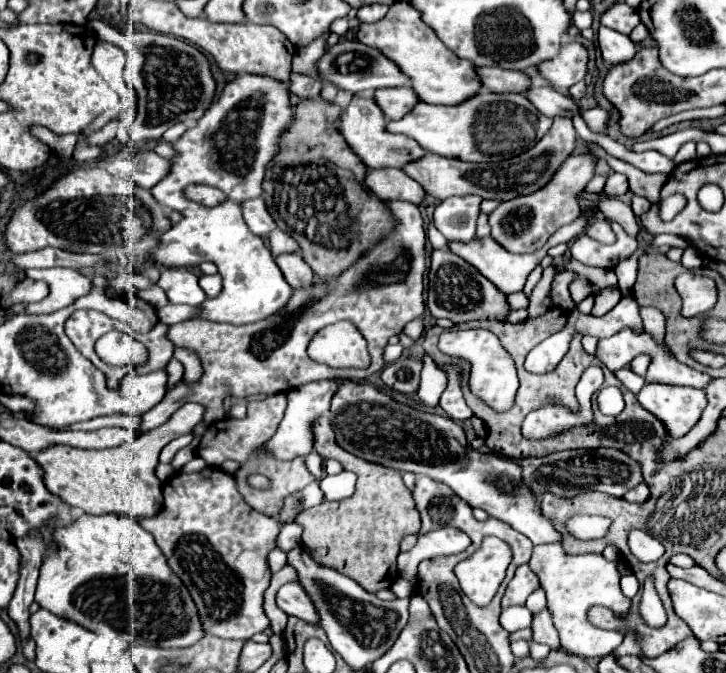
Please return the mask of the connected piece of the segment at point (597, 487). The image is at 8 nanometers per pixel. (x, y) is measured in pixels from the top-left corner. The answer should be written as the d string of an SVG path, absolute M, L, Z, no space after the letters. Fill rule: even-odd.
M598 447L598 449L572 449L572 451L560 451L550 453L546 457L534 457L534 459L522 459L522 479L530 489L542 497L544 491L556 493L556 495L576 495L582 491L604 491L616 497L622 497L632 503L643 503L650 497L650 490L646 483L642 483L640 465L632 461L624 451L612 449L612 447Z

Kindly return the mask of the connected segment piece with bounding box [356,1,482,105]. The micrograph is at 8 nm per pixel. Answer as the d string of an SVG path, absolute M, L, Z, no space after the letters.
M396 1L382 21L360 25L356 39L364 45L380 49L388 59L392 59L410 77L412 89L424 103L460 105L460 101L466 101L482 91L474 65L452 55L452 51L444 47L436 33L420 19L420 13L406 1Z

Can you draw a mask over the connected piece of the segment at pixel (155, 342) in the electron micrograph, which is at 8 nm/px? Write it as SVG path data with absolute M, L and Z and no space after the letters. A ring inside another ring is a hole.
M150 331L146 335L132 335L136 341L144 343L148 349L148 359L144 365L138 365L146 371L158 371L164 369L164 361L172 359L172 343L166 337L166 331Z

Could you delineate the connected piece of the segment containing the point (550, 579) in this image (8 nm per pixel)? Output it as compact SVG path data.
M560 543L536 545L532 549L530 569L538 575L542 589L546 591L548 609L552 613L554 627L560 633L562 649L578 657L604 657L612 653L624 639L620 631L606 631L588 621L588 609L594 605L608 607L616 617L626 619L630 611L630 599L620 589L618 563L606 561L602 555L566 555Z

